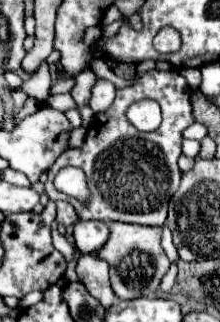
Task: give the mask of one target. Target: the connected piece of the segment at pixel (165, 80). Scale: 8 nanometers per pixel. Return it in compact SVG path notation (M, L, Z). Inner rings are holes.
M149 71L141 77L135 87L125 87L117 91L113 105L91 119L87 137L79 149L69 149L62 153L48 170L44 184L49 199L57 202L66 200L73 205L79 219L97 219L103 223L123 221L139 225L163 225L167 219L167 203L171 195L179 189L179 167L177 159L181 155L181 133L193 123L189 87L177 71ZM141 99L153 99L161 105L163 123L151 133L137 131L127 121L127 109ZM67 165L81 167L87 175L87 187L91 191L89 203L79 199L68 198L64 193L55 190L54 177Z

